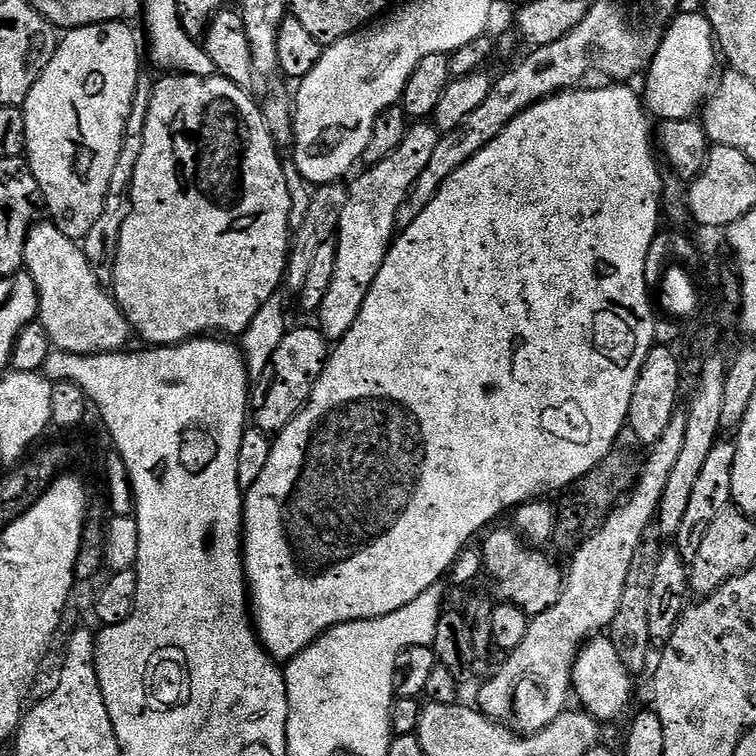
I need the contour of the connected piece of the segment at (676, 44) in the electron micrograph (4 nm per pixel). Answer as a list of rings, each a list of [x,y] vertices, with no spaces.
[[[684,12],[677,13],[669,21],[669,28],[661,37],[660,45],[649,64],[649,70],[645,75],[644,92],[642,91],[642,103],[645,111],[657,121],[665,120],[685,120],[691,119],[700,109],[714,86],[716,73],[716,60],[718,61],[718,52],[716,49],[715,37],[712,35],[712,27],[709,24],[708,17],[704,13]]]

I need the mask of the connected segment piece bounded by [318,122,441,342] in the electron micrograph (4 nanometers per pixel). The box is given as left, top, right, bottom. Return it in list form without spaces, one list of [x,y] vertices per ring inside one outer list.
[[[420,122],[409,127],[406,138],[389,160],[371,165],[353,184],[350,184],[346,210],[342,210],[340,230],[336,242],[336,261],[334,262],[334,282],[322,298],[318,313],[318,327],[325,340],[338,342],[358,322],[362,302],[382,270],[382,262],[388,257],[388,249],[397,235],[396,219],[402,216],[402,209],[408,193],[418,182],[422,170],[426,170],[434,150],[438,146],[441,133],[431,123]]]

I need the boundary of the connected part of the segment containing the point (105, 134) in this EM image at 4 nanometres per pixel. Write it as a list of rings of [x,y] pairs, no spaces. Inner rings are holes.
[[[110,22],[109,24],[91,24],[85,28],[74,28],[63,33],[62,39],[56,45],[54,58],[42,70],[38,82],[34,82],[34,90],[24,103],[24,117],[26,118],[26,159],[34,178],[40,187],[40,196],[48,203],[47,214],[53,224],[56,224],[62,234],[74,241],[83,241],[86,234],[90,234],[90,226],[98,222],[98,214],[102,214],[102,202],[106,198],[106,190],[110,186],[110,174],[114,174],[114,162],[118,162],[118,150],[122,150],[122,134],[126,130],[126,118],[130,118],[130,106],[134,102],[136,83],[141,80],[140,48],[136,45],[136,36],[129,25],[124,22]]]

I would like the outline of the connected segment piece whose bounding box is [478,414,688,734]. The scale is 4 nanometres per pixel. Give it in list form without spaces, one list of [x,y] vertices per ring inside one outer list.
[[[687,415],[673,416],[670,426],[666,426],[666,434],[651,445],[640,480],[632,491],[623,503],[613,508],[602,527],[575,549],[576,557],[568,572],[566,568],[564,589],[556,605],[529,619],[526,638],[522,638],[513,652],[507,653],[508,661],[481,686],[478,707],[485,716],[506,725],[511,732],[527,734],[550,726],[569,707],[576,656],[593,636],[608,630],[614,622],[630,562],[643,540],[643,531],[657,519],[662,490],[666,490],[678,450],[682,450],[682,438],[686,438],[687,421]]]

